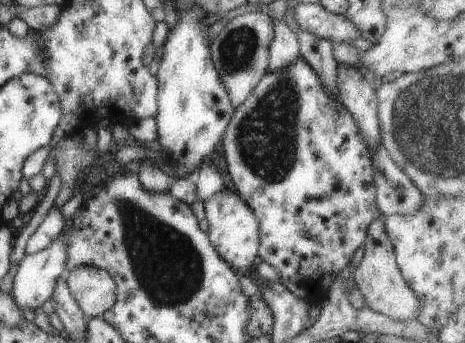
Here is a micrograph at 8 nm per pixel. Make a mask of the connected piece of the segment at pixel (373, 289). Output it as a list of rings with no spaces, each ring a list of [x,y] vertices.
[[[382,215],[374,219],[368,227],[364,254],[353,273],[355,286],[364,296],[364,304],[370,310],[397,321],[417,319],[417,310],[421,307],[421,302],[401,273],[392,241],[385,229],[385,220],[386,217]]]

